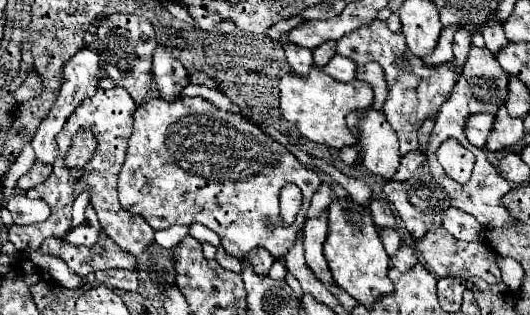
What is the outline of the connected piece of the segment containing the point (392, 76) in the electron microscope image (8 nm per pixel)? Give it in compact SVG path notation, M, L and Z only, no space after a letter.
M374 20L372 24L358 28L358 32L340 38L336 52L356 62L378 62L384 68L388 82L388 98L382 110L400 138L400 156L404 156L410 150L418 150L418 128L426 118L434 116L440 110L440 106L450 98L452 88L463 69L458 67L455 60L440 66L426 66L422 58L414 56L410 48L404 44L402 32L390 32L382 20Z

